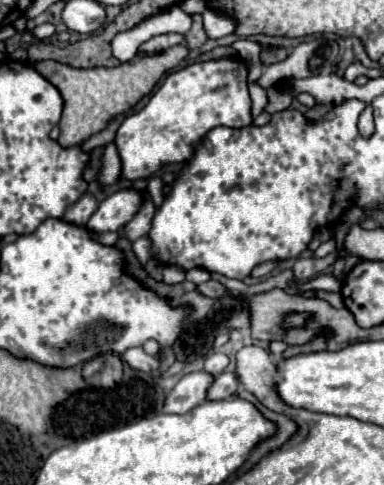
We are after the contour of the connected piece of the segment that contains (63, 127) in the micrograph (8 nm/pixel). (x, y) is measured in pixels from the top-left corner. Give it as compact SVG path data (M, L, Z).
M174 45L162 53L136 55L132 61L122 63L112 69L106 69L106 67L76 69L76 67L66 67L64 63L58 63L58 61L34 63L34 69L40 75L44 75L54 87L58 87L58 91L62 93L62 99L64 99L58 143L62 147L80 145L90 135L106 129L106 125L114 117L128 113L144 95L148 95L154 89L154 85L160 81L160 77L166 71L178 67L186 57L188 57L188 47Z

